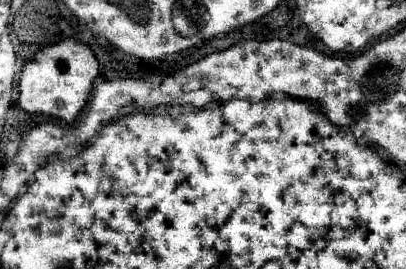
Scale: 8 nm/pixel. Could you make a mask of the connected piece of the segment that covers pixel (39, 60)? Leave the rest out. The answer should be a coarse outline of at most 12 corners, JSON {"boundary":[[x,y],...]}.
{"boundary":[[78,40],[24,66],[18,104],[72,124],[98,68]]}

